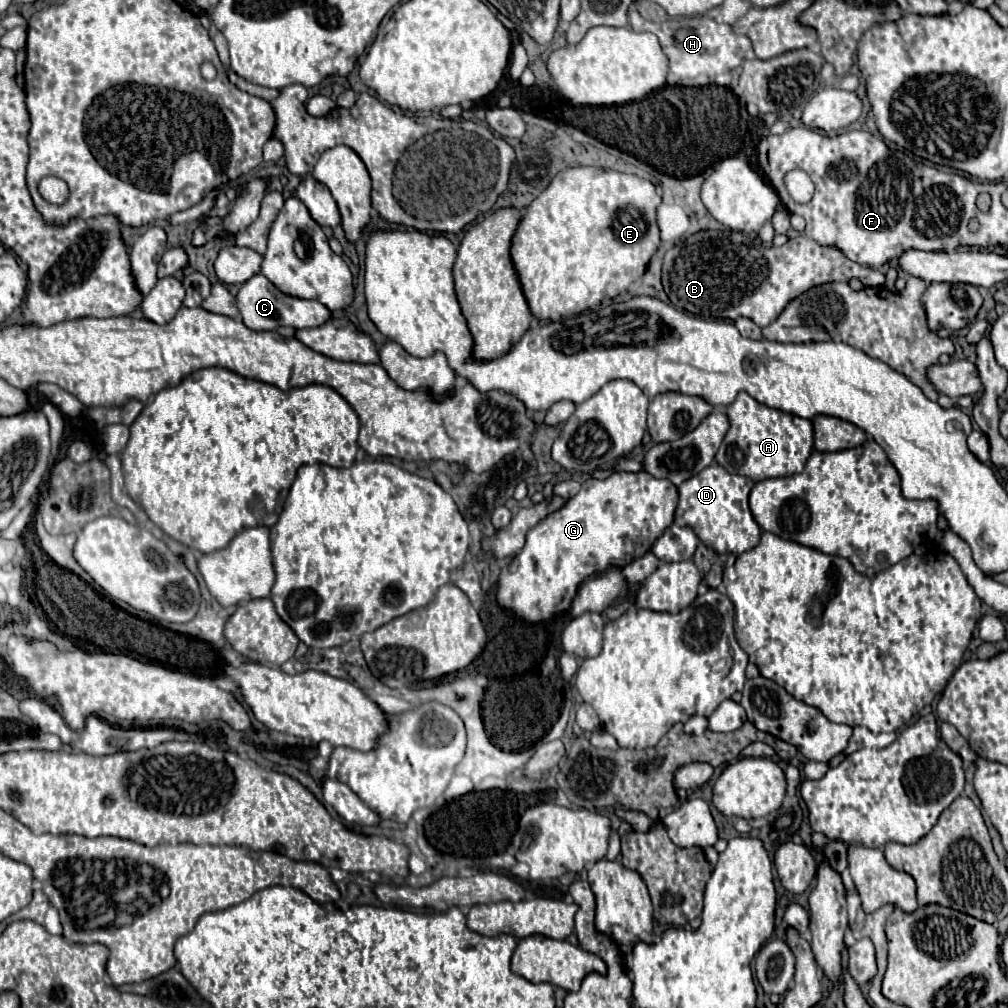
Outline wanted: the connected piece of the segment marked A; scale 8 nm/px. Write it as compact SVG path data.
M746 392L738 394L738 398L728 406L726 414L730 420L730 430L716 452L716 462L726 472L760 482L766 478L792 476L804 470L806 460L814 452L814 430L810 420L760 404Z

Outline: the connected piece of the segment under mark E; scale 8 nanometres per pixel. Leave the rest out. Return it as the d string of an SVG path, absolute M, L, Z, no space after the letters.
M596 166L562 170L562 174L558 174L528 206L528 214L524 214L512 238L512 262L518 270L532 314L540 320L558 320L570 314L580 314L594 304L600 304L606 296L614 298L620 292L626 292L630 284L640 280L652 254L660 246L660 228L656 222L660 204L662 198L656 192L656 186L640 176Z

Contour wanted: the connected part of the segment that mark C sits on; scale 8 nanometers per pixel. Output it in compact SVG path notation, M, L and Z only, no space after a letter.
M256 274L242 284L236 296L236 306L250 330L276 330L278 326L292 326L300 330L320 326L322 322L326 322L326 318L330 318L330 310L326 310L326 306L316 300L304 300L280 292L264 274Z

